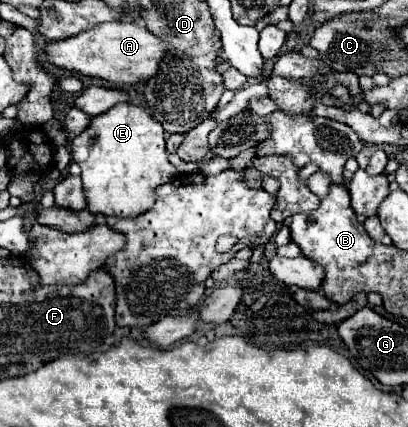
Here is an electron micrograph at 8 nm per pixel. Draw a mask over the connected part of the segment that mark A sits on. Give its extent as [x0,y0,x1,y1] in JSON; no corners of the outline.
[44,21,166,83]

